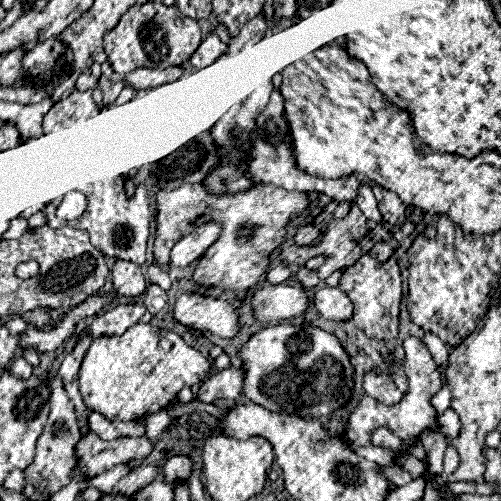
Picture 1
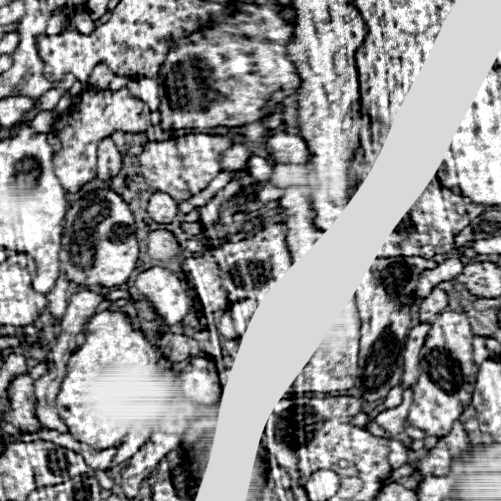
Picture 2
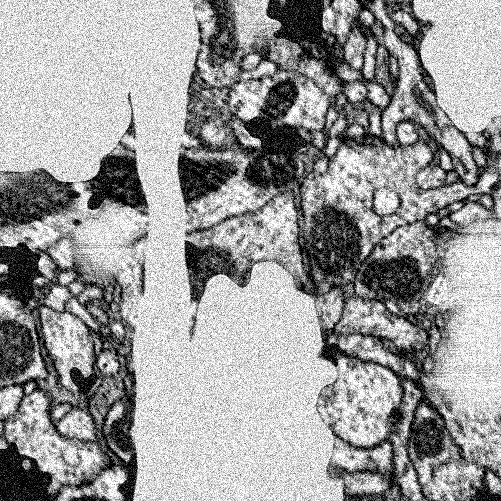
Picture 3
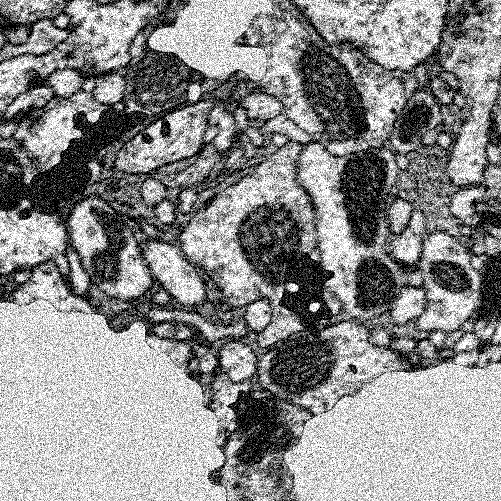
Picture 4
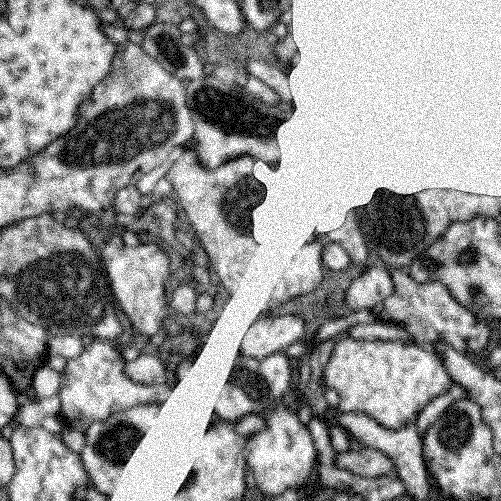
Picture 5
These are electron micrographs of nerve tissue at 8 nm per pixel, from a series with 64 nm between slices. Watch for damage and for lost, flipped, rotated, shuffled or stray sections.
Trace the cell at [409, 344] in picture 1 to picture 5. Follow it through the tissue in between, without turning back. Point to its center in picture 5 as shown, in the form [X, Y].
[93, 389]

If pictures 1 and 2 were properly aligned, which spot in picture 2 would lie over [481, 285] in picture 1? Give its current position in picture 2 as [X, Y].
[222, 44]

